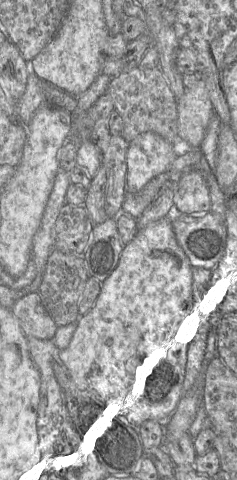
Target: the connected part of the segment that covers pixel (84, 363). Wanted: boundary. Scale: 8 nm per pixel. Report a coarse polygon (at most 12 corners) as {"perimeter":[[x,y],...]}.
{"perimeter":[[139,229],[59,352],[140,425],[183,395],[192,265]]}

